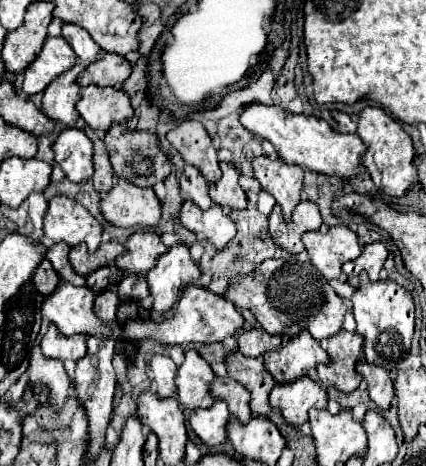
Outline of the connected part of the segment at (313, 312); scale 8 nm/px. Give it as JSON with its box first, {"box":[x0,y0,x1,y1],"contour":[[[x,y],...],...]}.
{"box":[223,259,347,341],"contour":[[[267,259],[243,281],[231,283],[223,295],[235,299],[237,309],[249,309],[267,333],[285,333],[285,337],[293,337],[301,333],[301,329],[309,329],[317,341],[333,337],[343,329],[347,311],[343,299],[333,291],[329,281],[325,281],[309,261],[303,263],[297,259]]]}

